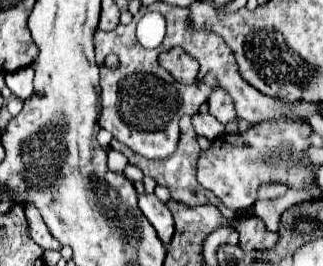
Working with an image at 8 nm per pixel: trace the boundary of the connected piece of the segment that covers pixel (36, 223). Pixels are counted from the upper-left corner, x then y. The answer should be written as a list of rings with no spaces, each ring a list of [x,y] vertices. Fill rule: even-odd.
[[[27,200],[27,206],[25,206],[25,216],[27,216],[27,222],[29,222],[29,234],[31,234],[31,238],[33,238],[43,250],[47,250],[47,248],[51,248],[51,250],[61,250],[61,242],[51,236],[51,232],[47,230],[47,224],[43,222],[43,218],[41,218],[37,206],[35,206],[33,202],[29,202],[29,200]]]

